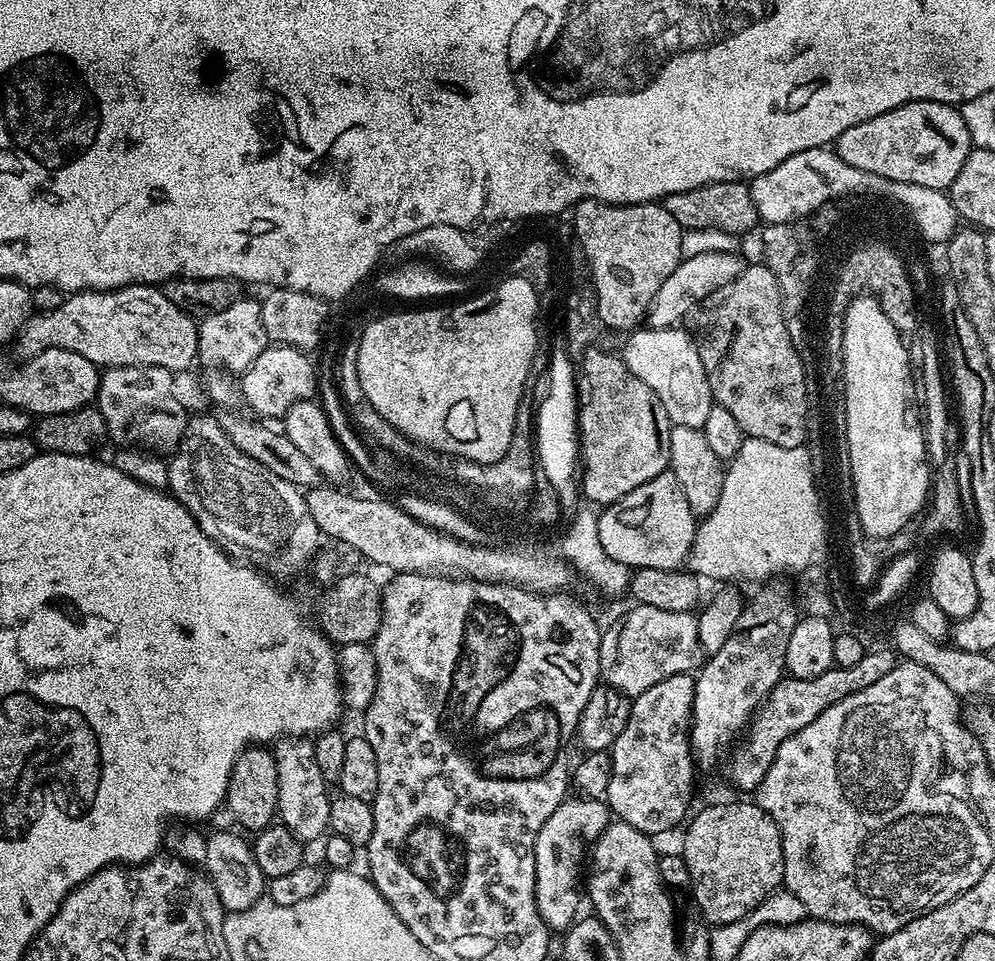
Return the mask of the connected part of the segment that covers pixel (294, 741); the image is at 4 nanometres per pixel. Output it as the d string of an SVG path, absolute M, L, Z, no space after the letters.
M281 738L274 744L278 770L278 820L301 842L319 841L329 831L328 819L332 805L328 784L316 761L316 748L312 743L308 738Z

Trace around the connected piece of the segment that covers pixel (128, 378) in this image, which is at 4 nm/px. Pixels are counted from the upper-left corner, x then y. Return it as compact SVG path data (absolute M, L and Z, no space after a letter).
M113 367L105 369L100 376L96 407L107 424L109 439L122 446L143 446L152 450L173 449L180 443L185 432L188 413L174 388L175 375L164 367Z

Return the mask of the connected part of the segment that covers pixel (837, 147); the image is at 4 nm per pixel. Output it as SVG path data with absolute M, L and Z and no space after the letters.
M915 100L894 110L886 110L886 114L878 114L878 118L858 122L858 126L850 126L850 130L839 136L834 145L834 150L840 155L842 162L850 162L854 170L866 170L870 174L878 174L894 182L910 182L941 190L950 188L973 149L970 130L966 128L959 107L933 100Z

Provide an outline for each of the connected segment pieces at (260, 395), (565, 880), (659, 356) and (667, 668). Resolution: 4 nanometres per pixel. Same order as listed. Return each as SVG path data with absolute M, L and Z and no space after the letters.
M272 344L239 377L244 404L252 407L257 417L276 416L282 418L294 406L294 402L315 397L316 372L312 369L309 353L285 344Z
M572 796L566 798L563 803L561 803L556 810L554 810L554 814L550 816L546 820L546 825L542 826L542 830L539 831L538 840L535 842L535 900L538 902L538 910L539 914L543 919L543 922L547 927L551 930L556 932L556 930L561 930L561 932L567 931L575 921L577 917L576 910L578 908L578 876L582 874L582 868L580 872L580 866L582 864L582 860L586 858L589 846L592 843L595 843L597 838L604 833L605 829L608 828L609 824L612 822L612 815L611 809L608 807L605 801L601 800L590 800L587 797L581 796Z
M641 327L633 331L632 336L624 344L622 359L624 365L666 406L666 414L673 424L694 426L703 429L706 417L714 406L710 382L706 378L706 370L702 366L702 358L698 354L693 337L683 332L683 327L650 328Z
M636 604L624 616L624 624L603 629L600 638L600 678L629 698L646 694L650 686L674 674L692 674L701 667L705 652L699 644L698 620L692 612L658 610Z

